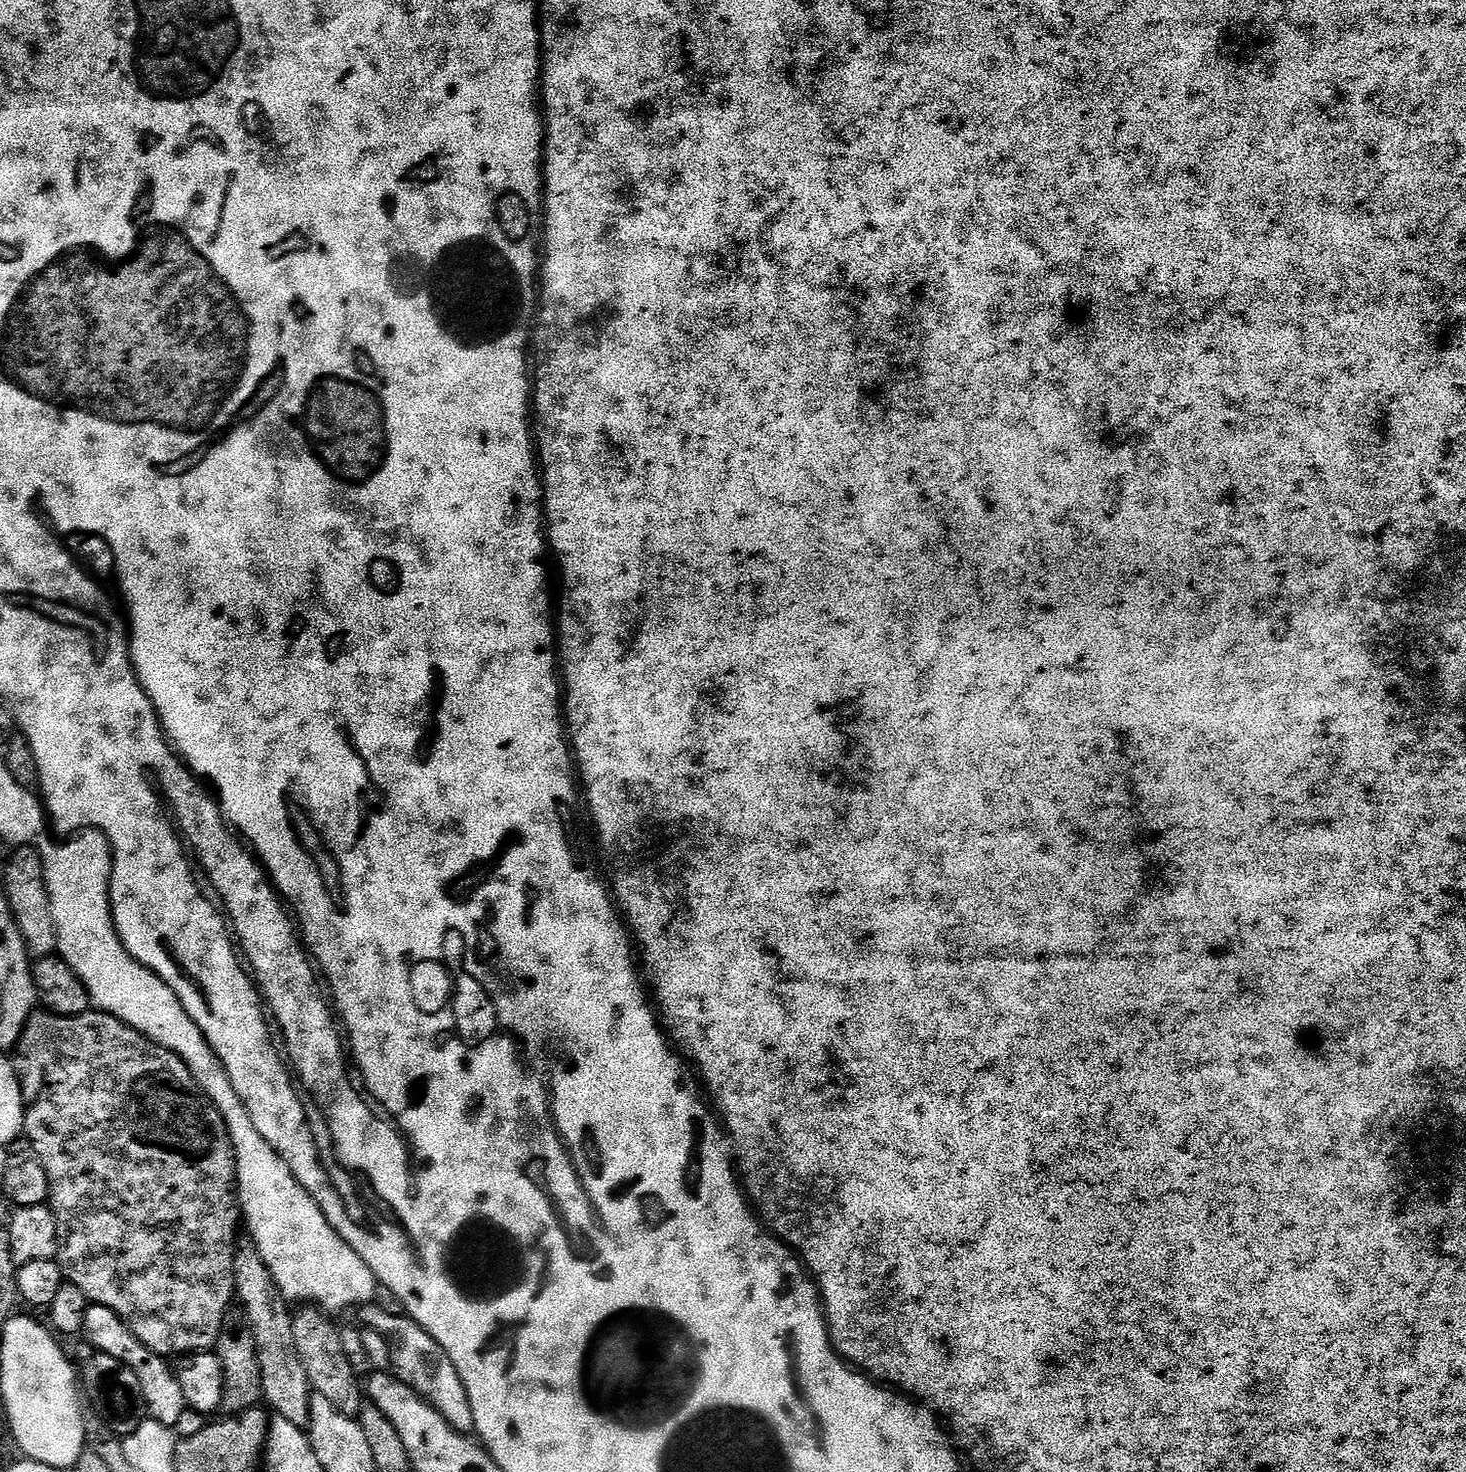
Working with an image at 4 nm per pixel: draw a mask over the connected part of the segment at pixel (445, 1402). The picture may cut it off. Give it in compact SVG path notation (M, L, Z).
M376 1302L363 1305L359 1312L359 1323L370 1330L378 1330L390 1346L393 1376L431 1405L453 1429L464 1435L473 1433L476 1424L465 1384L449 1356L434 1342L433 1336L414 1323L411 1317L404 1314L394 1316L386 1309L379 1308Z

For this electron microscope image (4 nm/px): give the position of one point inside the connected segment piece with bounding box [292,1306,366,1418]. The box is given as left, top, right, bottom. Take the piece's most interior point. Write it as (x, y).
(318, 1344)

